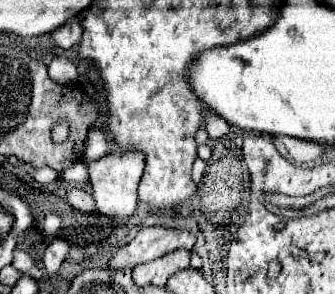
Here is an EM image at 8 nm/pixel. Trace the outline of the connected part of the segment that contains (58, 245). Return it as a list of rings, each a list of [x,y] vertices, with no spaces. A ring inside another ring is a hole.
[[[61,237],[53,239],[53,241],[47,245],[45,257],[43,257],[43,265],[45,265],[45,271],[47,271],[49,277],[53,277],[53,275],[59,271],[61,263],[63,263],[63,259],[65,259],[65,255],[67,255],[67,251],[69,251],[69,243],[67,243],[65,239],[61,239]]]

